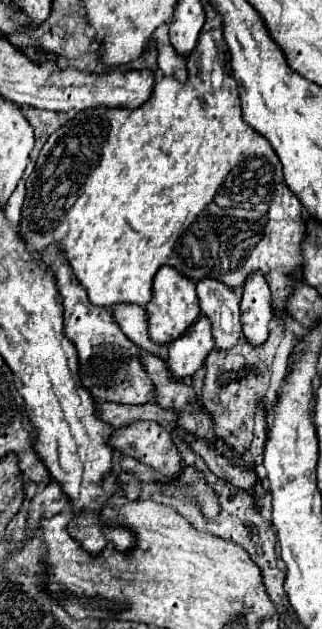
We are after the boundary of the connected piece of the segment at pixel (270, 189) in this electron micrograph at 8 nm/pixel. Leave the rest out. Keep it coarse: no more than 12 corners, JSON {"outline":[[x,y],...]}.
{"outline":[[236,80],[78,112],[26,180],[24,244],[96,306],[162,264],[232,288],[302,266],[302,204]]}

